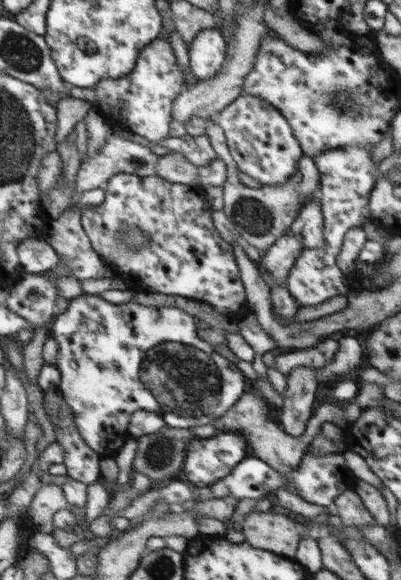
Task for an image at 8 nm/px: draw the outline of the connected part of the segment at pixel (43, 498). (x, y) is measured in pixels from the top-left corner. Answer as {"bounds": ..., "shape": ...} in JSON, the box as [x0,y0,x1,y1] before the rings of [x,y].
{"bounds":[27,483,86,534],"shape":[[[53,483],[42,484],[35,492],[27,512],[33,519],[33,524],[37,525],[37,531],[50,534],[54,529],[53,515],[59,509],[70,510],[76,515],[77,521],[84,520],[86,516],[85,507],[81,507],[81,509],[71,507],[65,499],[62,487]]]}

